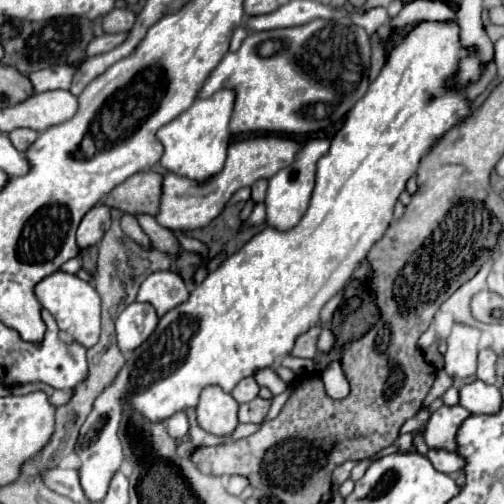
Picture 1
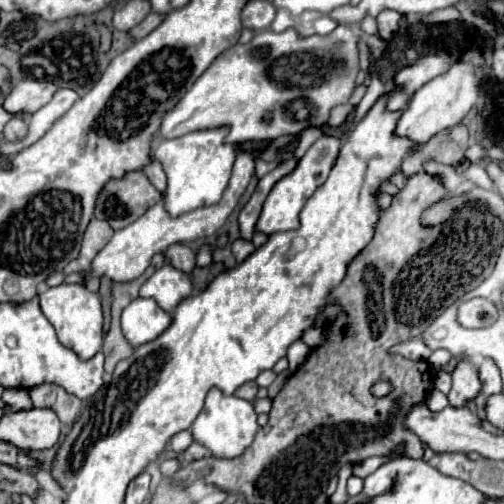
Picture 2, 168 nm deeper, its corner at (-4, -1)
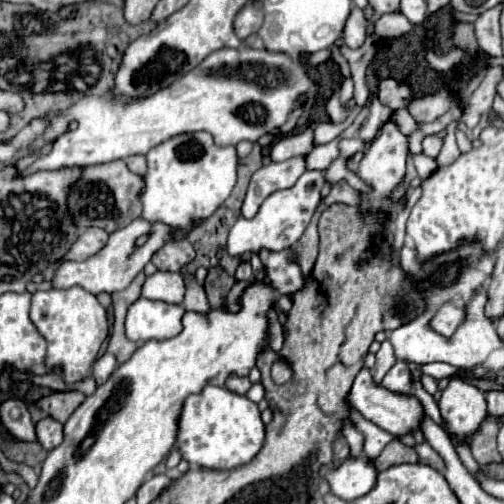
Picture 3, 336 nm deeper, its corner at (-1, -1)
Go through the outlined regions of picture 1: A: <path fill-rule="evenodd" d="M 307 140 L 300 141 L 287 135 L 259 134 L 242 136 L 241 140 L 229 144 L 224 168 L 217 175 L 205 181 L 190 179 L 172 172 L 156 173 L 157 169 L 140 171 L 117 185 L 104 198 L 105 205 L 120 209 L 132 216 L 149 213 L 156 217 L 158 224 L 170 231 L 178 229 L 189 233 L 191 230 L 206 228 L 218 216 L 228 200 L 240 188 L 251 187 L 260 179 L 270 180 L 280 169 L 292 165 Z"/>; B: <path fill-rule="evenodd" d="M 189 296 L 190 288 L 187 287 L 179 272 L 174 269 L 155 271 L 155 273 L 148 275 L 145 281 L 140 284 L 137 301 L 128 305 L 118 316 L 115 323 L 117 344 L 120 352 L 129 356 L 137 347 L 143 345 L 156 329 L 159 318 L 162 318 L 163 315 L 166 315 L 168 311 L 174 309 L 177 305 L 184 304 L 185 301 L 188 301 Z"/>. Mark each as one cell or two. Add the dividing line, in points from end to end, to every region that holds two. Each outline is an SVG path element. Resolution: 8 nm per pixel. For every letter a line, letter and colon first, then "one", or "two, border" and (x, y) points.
A: two, border (164, 173), (159, 210), (155, 216)
B: two, border (137, 301), (147, 302), (154, 309), (155, 315), (158, 318)

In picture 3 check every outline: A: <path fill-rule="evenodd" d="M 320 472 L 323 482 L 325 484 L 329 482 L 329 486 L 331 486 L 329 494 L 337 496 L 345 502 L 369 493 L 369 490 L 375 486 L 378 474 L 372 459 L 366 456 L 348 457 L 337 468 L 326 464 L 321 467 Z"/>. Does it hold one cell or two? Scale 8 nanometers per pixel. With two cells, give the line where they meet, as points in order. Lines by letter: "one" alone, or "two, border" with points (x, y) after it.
A: one

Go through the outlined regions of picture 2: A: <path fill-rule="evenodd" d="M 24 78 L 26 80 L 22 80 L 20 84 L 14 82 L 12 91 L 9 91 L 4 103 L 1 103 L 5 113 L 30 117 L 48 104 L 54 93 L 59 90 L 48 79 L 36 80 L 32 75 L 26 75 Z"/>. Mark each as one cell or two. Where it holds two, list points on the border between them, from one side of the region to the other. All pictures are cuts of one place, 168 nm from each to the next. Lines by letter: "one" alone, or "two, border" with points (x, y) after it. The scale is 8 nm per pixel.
A: one

